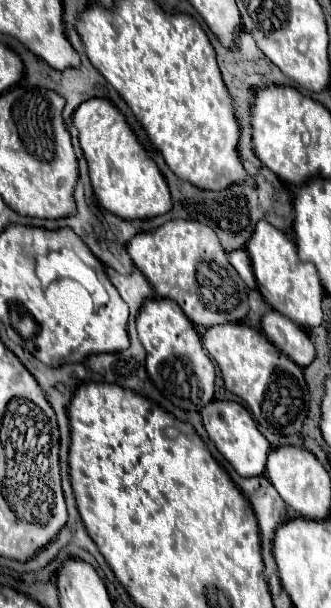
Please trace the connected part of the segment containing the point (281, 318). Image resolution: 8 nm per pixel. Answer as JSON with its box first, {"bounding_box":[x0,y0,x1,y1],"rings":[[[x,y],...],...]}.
{"bounding_box":[261,311,315,367],"rings":[[[269,311],[261,319],[261,329],[265,337],[299,367],[307,367],[315,359],[315,347],[307,333],[297,327],[291,319],[277,311]]]}

